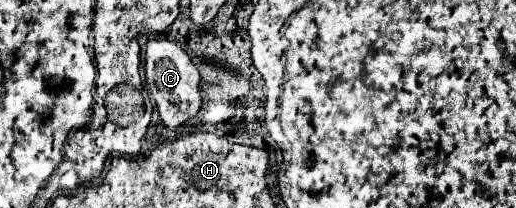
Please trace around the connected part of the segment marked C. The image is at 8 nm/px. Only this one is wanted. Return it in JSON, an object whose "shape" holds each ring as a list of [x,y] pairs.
{"shape":[[[153,38],[147,42],[147,60],[145,60],[145,72],[147,72],[147,86],[151,96],[155,98],[161,124],[167,130],[177,130],[185,122],[189,122],[199,110],[201,110],[201,94],[199,94],[199,70],[193,66],[187,52],[177,46],[175,42],[169,42],[165,38]]]}

